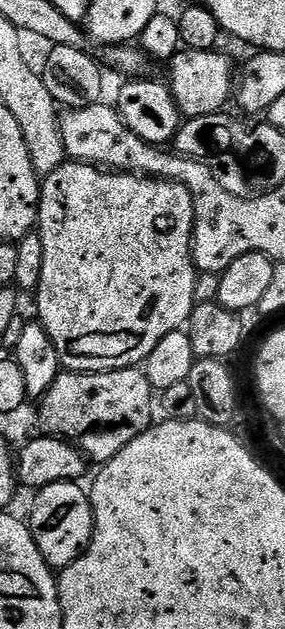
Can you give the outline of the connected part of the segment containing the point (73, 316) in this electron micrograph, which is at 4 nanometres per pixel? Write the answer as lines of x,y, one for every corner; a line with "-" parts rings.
66,162
41,180
41,202
37,206
35,228
43,242
43,274
35,293
36,319
47,330
51,342
55,342
62,369
71,372
115,372
119,368
144,365
159,338
167,338
167,334
182,331
188,325
189,315
197,303
195,286
199,273
193,262
193,199
187,186
174,180
155,180
144,174
102,170
96,164

